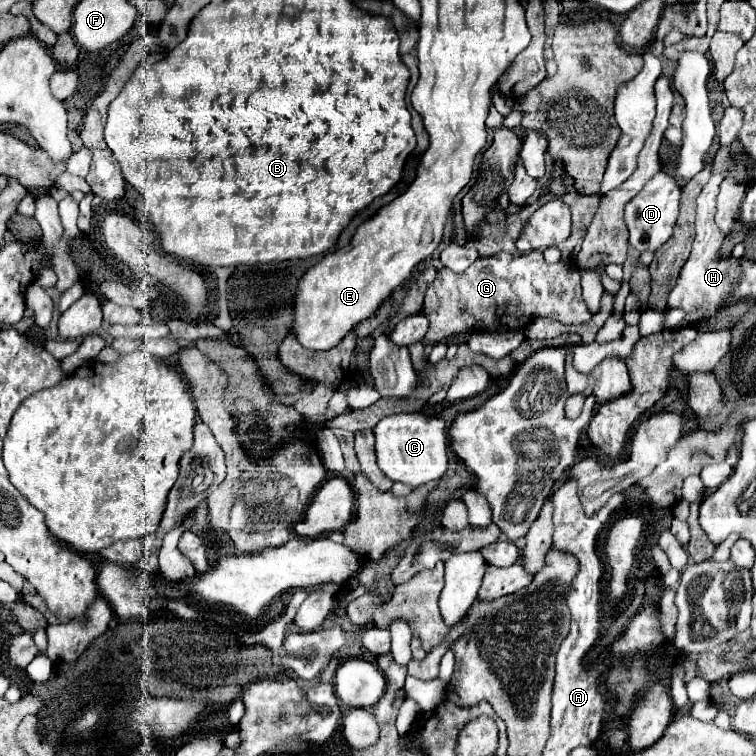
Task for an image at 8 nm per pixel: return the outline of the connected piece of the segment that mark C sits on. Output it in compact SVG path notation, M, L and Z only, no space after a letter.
M400 413L400 415L390 415L378 421L374 427L376 435L376 455L378 455L378 467L392 479L392 481L402 481L410 485L412 489L428 483L428 481L438 481L448 467L448 449L446 449L446 423L440 417L426 417L422 413Z

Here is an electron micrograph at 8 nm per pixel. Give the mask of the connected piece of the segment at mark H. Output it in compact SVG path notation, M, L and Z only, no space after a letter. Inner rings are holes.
M714 173L710 181L702 187L702 193L698 195L698 213L696 213L696 239L692 243L692 253L682 267L682 273L676 281L676 287L668 295L668 307L680 307L686 313L694 309L716 309L722 305L730 295L732 289L738 285L742 271L738 265L738 259L732 255L722 255L722 241L724 233L714 223L716 213L716 197L718 197L718 185L722 181L722 173Z

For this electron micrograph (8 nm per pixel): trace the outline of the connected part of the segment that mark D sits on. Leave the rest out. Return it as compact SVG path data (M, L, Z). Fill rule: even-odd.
M660 163L660 171L642 187L642 191L638 195L634 195L626 209L624 209L624 221L630 233L630 245L638 251L656 251L660 245L664 245L676 225L676 217L678 217L678 207L680 207L680 191L682 187L678 185L678 181L666 173L664 163Z

